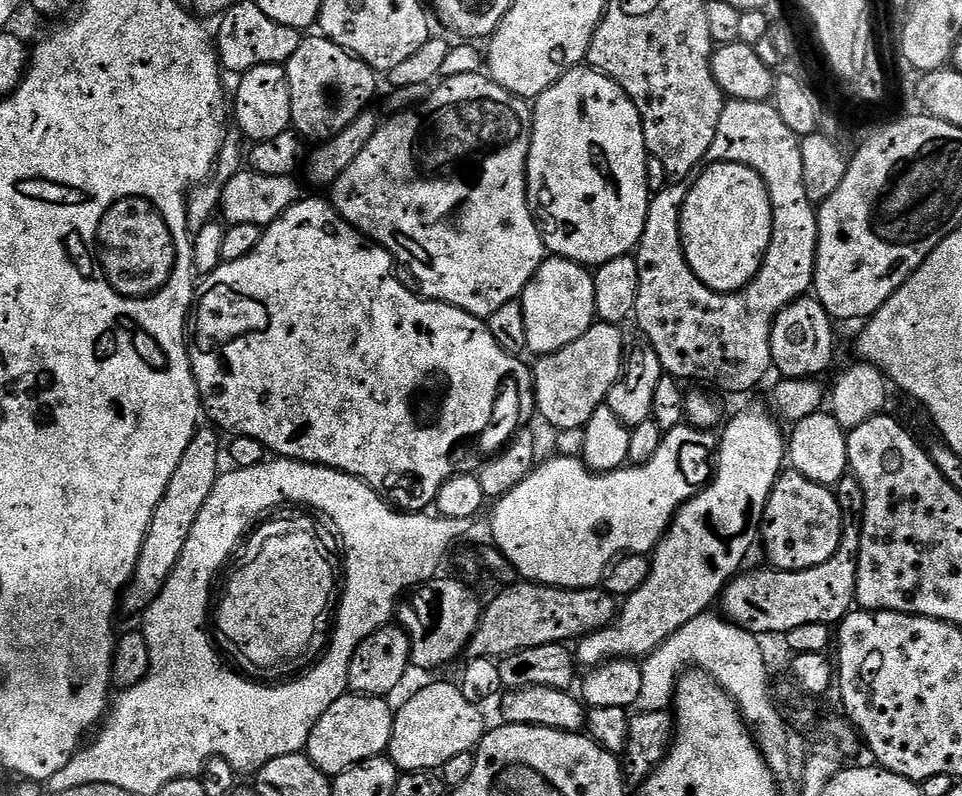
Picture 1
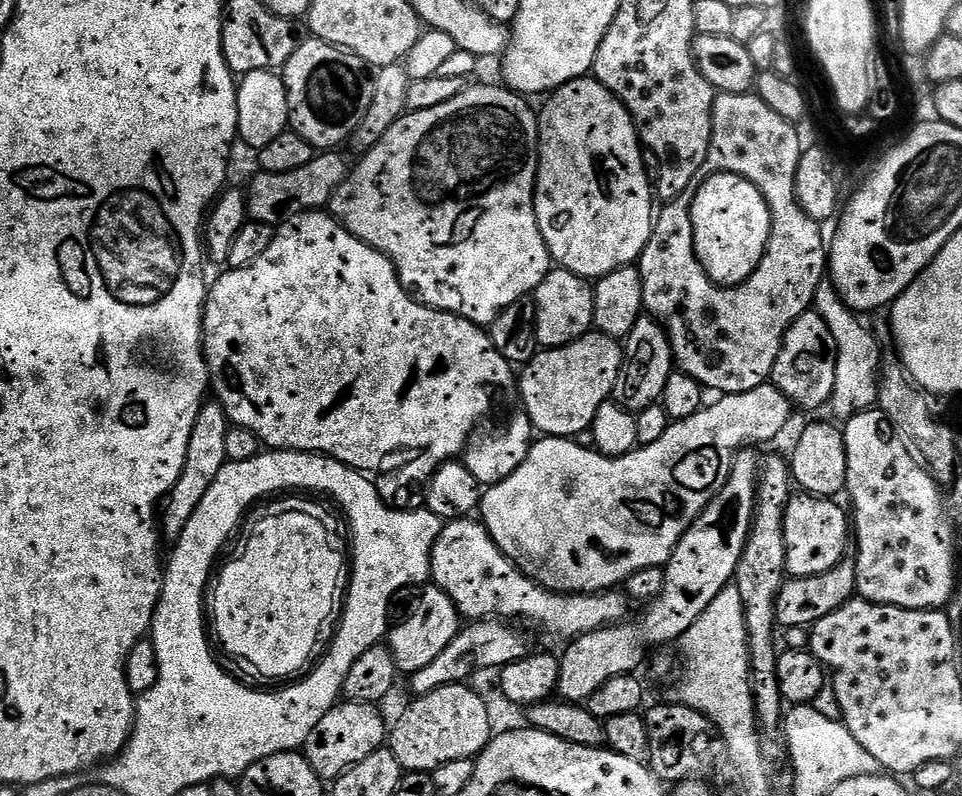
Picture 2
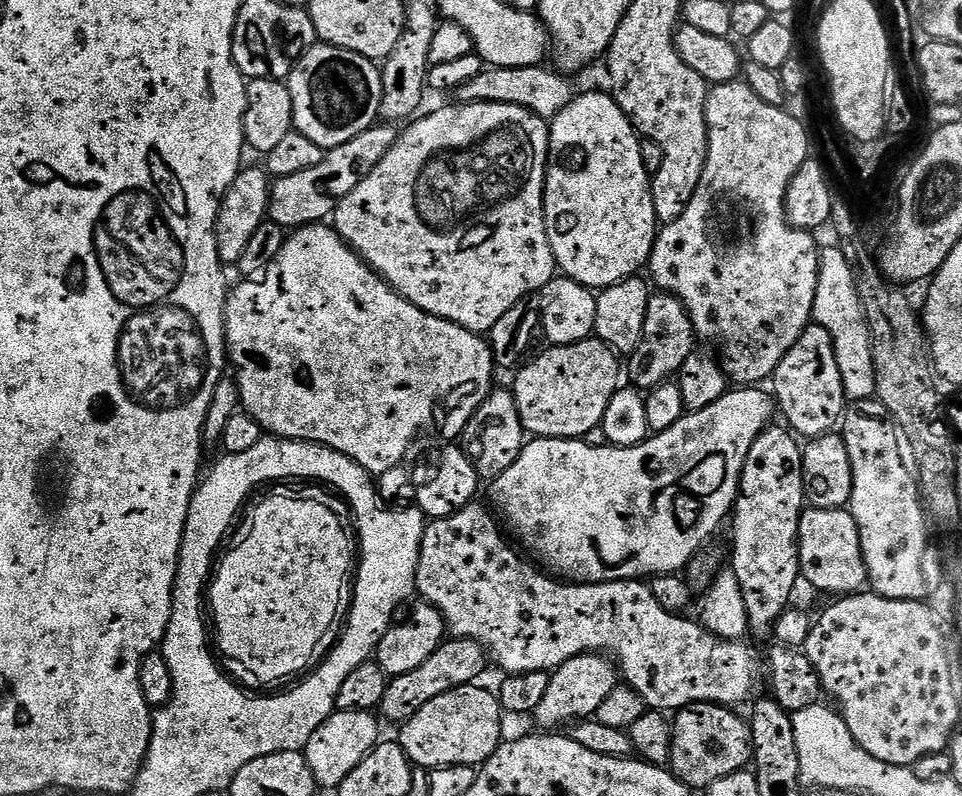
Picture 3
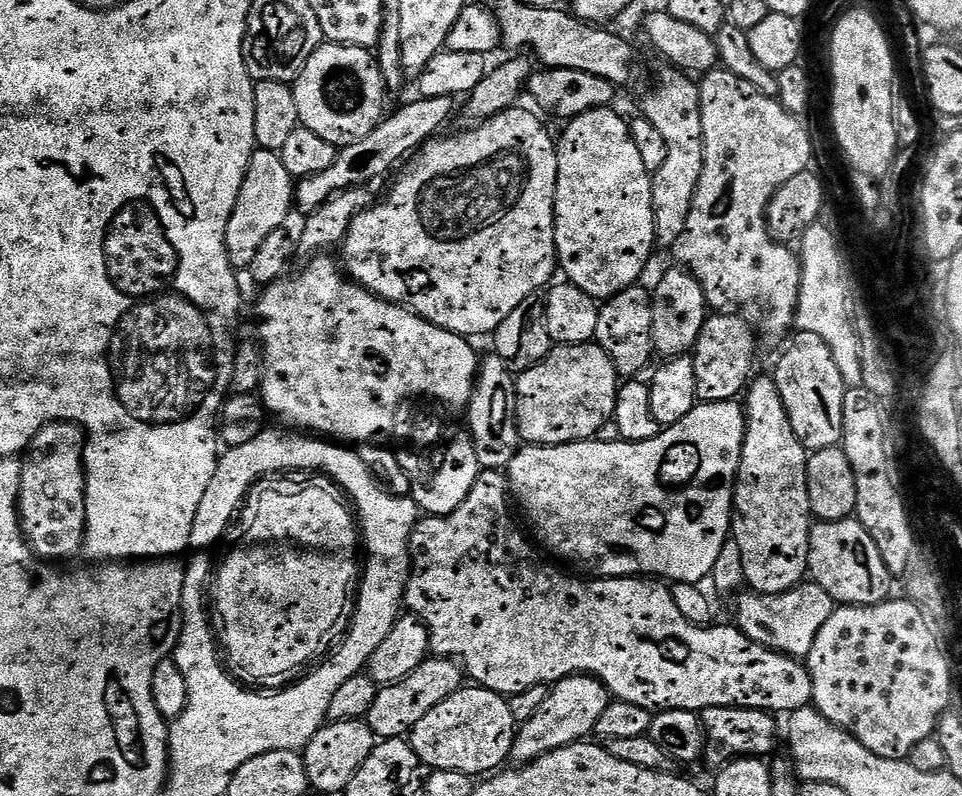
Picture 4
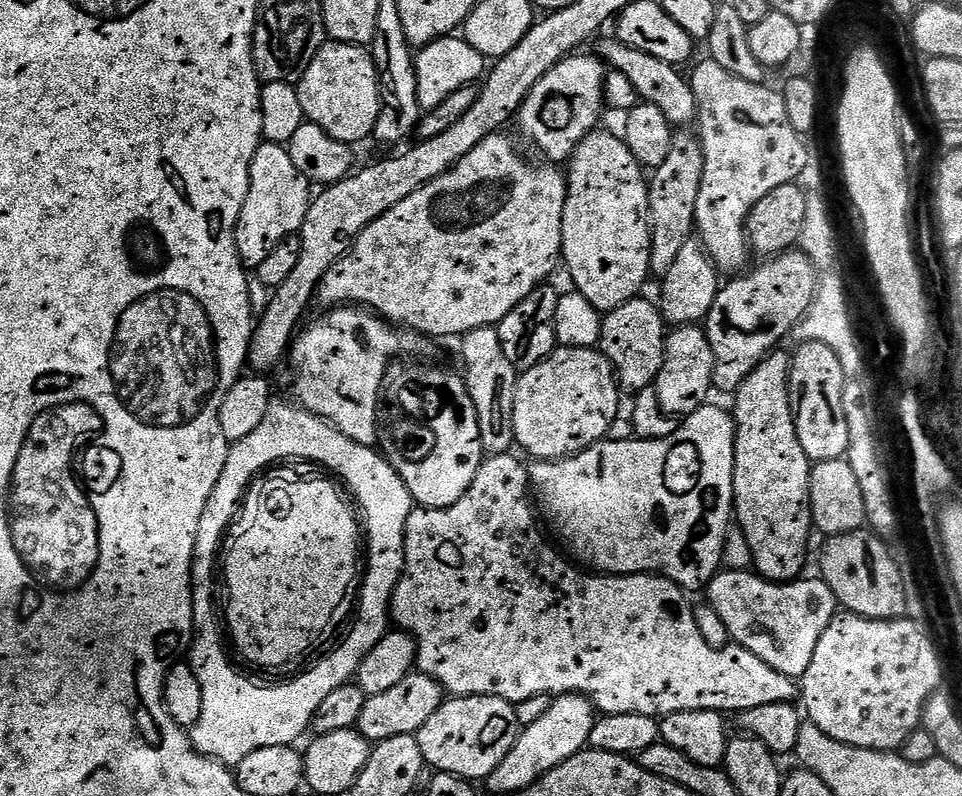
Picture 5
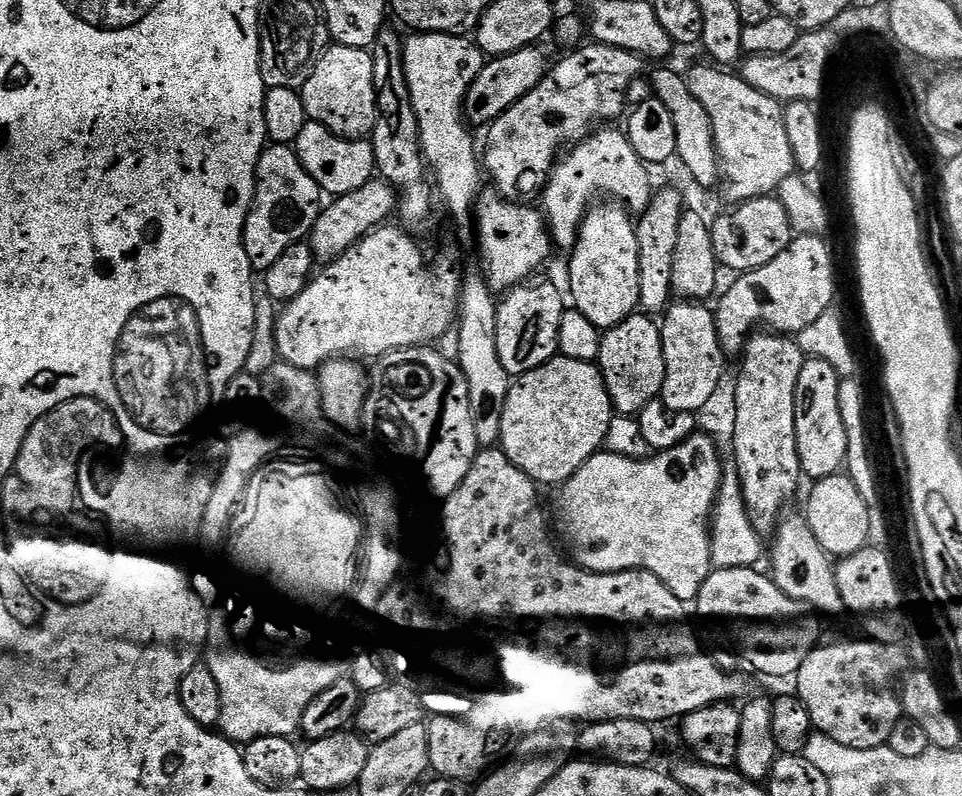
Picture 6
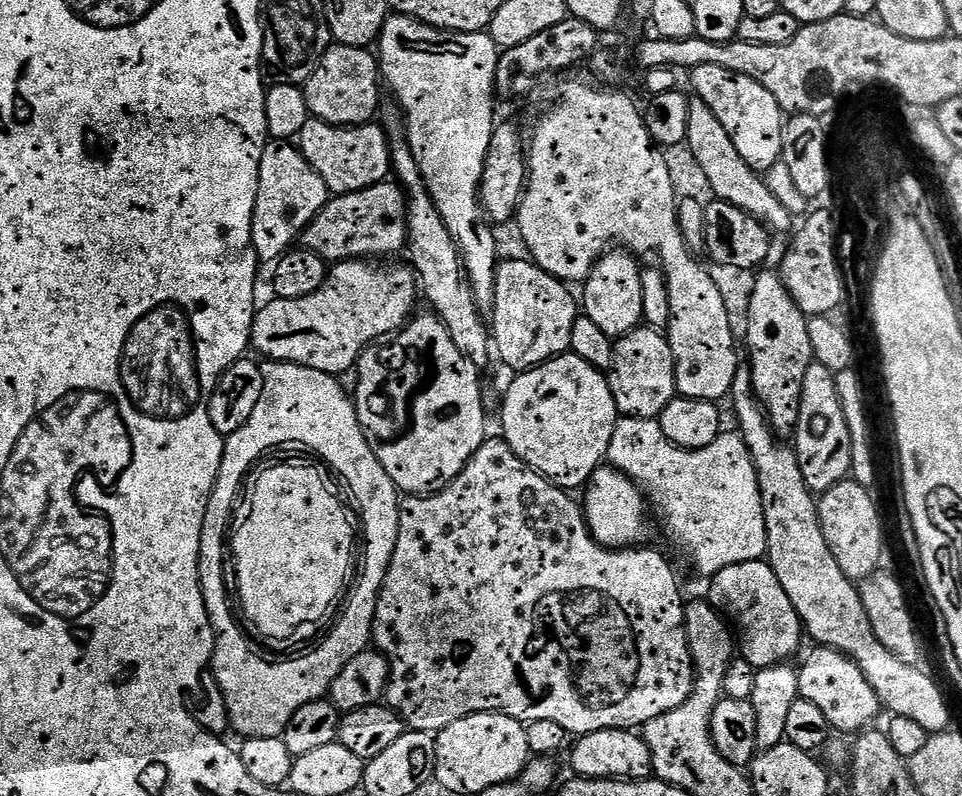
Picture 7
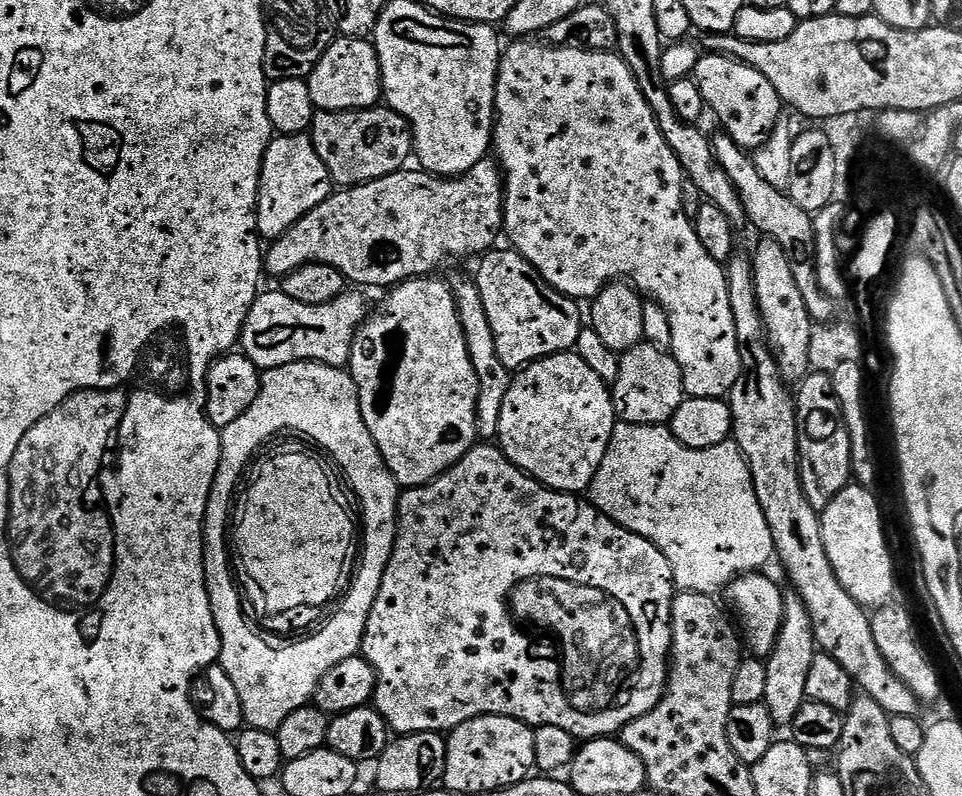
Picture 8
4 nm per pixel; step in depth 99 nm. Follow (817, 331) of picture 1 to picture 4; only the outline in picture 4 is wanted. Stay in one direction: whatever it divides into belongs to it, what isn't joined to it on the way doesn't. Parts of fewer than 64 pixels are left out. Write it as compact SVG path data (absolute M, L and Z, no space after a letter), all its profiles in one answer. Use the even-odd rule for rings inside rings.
M797 331L788 342L788 349L776 364L774 379L778 394L782 394L790 426L794 426L798 442L802 442L809 453L837 447L844 438L842 406L846 389L842 374L838 374L838 365L834 363L834 354L830 354L830 346L826 346L818 334Z

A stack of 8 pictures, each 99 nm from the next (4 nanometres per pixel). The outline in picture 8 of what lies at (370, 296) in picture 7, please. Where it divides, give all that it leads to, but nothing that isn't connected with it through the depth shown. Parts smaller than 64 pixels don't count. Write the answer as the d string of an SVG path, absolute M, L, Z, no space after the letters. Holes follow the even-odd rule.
M279 290L261 291L240 331L239 347L261 370L294 364L297 360L313 360L328 368L344 368L352 358L356 331L369 315L363 298L352 291L356 290L345 291L343 296L334 298L334 302L322 306L294 302L294 298L286 298Z

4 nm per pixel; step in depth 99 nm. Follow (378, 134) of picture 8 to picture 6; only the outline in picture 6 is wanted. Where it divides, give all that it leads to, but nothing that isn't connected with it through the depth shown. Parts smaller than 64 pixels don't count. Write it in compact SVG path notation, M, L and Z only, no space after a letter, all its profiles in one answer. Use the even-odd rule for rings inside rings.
M311 122L304 124L302 134L298 134L296 139L294 151L302 162L306 174L314 178L321 193L328 195L329 192L329 197L332 198L358 190L358 186L364 186L377 175L371 139L347 140L344 136L335 136L321 124Z

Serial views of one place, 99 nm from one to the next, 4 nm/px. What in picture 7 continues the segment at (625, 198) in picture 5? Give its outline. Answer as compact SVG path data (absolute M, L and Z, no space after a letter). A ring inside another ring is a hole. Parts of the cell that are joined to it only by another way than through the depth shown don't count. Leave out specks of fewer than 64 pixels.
M608 250L600 257L600 261L592 267L588 279L583 281L584 300L582 296L582 312L595 322L602 334L619 338L630 334L641 327L642 314L642 278L641 265L636 265L637 257L628 250Z

